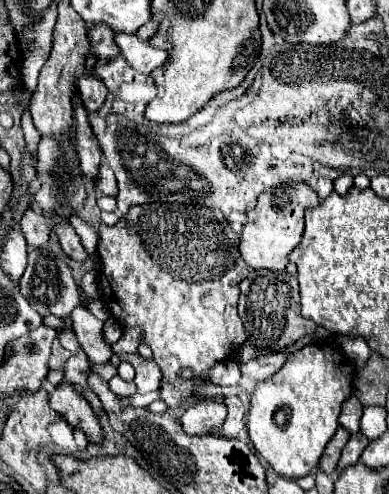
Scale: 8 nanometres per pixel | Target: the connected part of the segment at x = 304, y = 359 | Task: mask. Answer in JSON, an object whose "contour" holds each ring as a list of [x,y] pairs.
{"contour":[[[306,344],[302,350],[288,354],[284,366],[272,378],[256,382],[248,412],[248,432],[254,448],[276,474],[300,478],[318,466],[322,450],[338,428],[342,402],[352,394],[354,366],[344,358],[332,346]]]}

